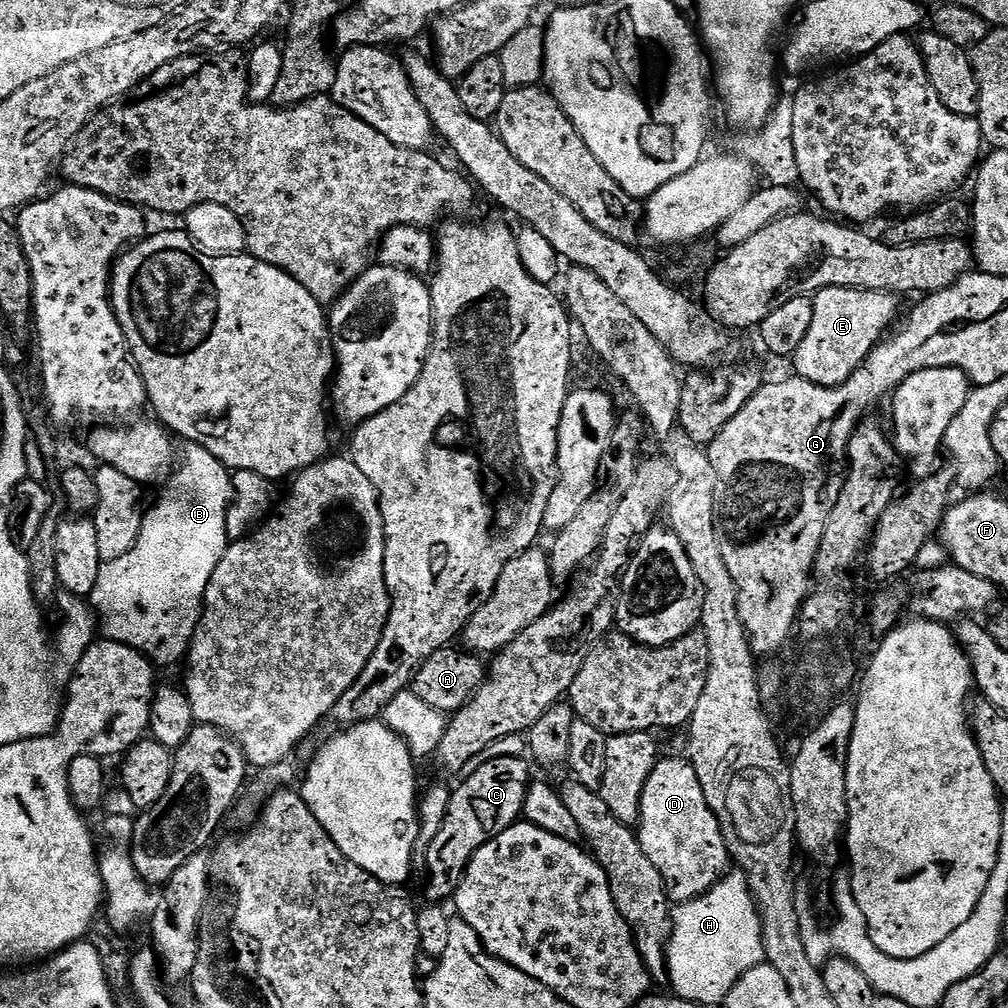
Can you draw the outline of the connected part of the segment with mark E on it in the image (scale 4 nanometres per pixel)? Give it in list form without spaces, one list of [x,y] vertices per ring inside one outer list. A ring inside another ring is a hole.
[[[824,288],[821,292],[815,293],[812,301],[814,319],[810,321],[810,331],[807,332],[802,346],[798,346],[794,357],[795,375],[827,388],[846,382],[859,370],[865,358],[872,353],[872,349],[885,339],[889,331],[887,328],[892,323],[897,323],[896,300],[897,297],[891,292],[871,292],[861,288]]]

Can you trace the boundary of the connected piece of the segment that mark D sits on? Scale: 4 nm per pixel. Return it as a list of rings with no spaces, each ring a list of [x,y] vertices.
[[[687,758],[657,759],[650,778],[646,778],[646,790],[642,790],[638,835],[646,858],[662,874],[673,905],[706,895],[729,871],[730,857],[720,823],[706,802],[706,794],[702,794],[702,782],[694,774],[692,761]]]

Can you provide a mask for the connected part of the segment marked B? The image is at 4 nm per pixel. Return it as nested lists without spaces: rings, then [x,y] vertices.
[[[197,444],[185,445],[186,452],[184,454],[184,462],[175,467],[175,470],[169,475],[165,481],[166,486],[162,492],[157,496],[154,504],[147,507],[145,511],[142,530],[140,531],[138,542],[132,547],[129,554],[124,554],[120,558],[105,560],[101,563],[98,572],[97,585],[92,591],[90,602],[94,604],[95,608],[100,614],[100,622],[102,624],[101,632],[105,639],[122,642],[131,648],[137,649],[143,653],[155,665],[166,666],[172,664],[180,659],[180,661],[187,655],[187,650],[192,642],[193,634],[196,632],[197,624],[203,616],[204,598],[206,586],[209,585],[210,578],[213,577],[214,570],[217,569],[225,550],[230,541],[226,534],[226,514],[228,513],[229,504],[233,498],[232,475],[231,471],[225,467],[220,460],[214,458],[212,454],[204,447]]]

